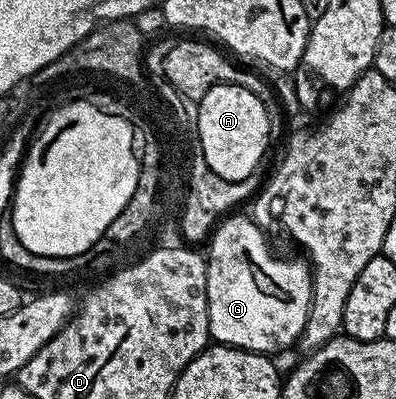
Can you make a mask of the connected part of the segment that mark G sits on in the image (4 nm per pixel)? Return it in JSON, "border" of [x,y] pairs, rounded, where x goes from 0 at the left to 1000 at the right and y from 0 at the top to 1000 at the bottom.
{"border":[[[606,534],[578,536],[533,581],[523,612],[525,837],[568,870],[659,885],[717,880],[768,830],[788,752],[788,682],[765,647],[694,649],[657,581],[659,561],[596,536]]]}

